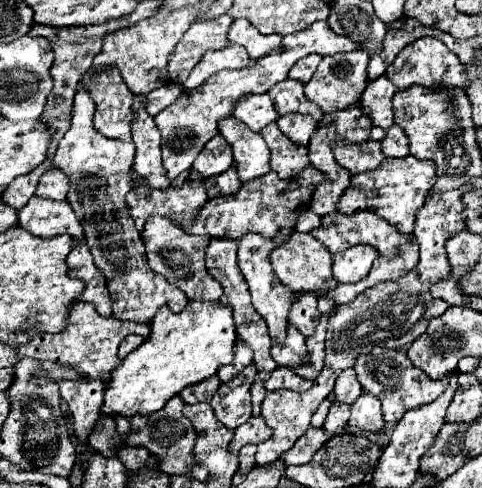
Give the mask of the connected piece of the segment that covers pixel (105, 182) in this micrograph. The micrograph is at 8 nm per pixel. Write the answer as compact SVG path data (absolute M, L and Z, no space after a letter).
M78 85L72 107L72 123L58 143L52 163L70 179L70 191L66 199L84 227L86 245L94 255L96 265L108 281L108 289L112 293L112 315L118 319L148 323L162 305L168 305L172 311L182 311L188 303L188 297L184 291L172 287L172 283L148 267L144 241L140 239L140 233L136 231L124 203L126 193L134 187L130 177L136 151L134 143L100 135L92 123L94 109L96 105L92 103L86 87Z

